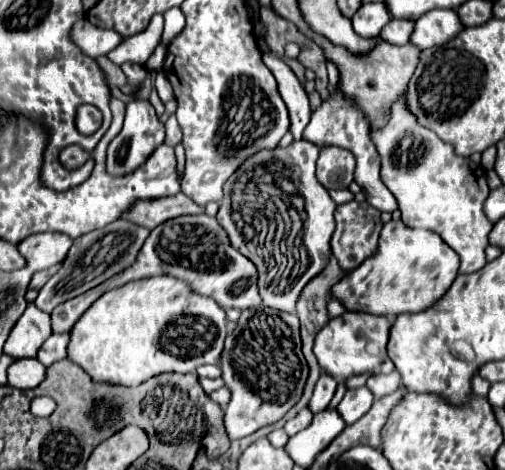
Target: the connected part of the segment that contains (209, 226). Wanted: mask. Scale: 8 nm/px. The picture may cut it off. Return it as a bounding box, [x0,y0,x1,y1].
[51,215,261,333]

